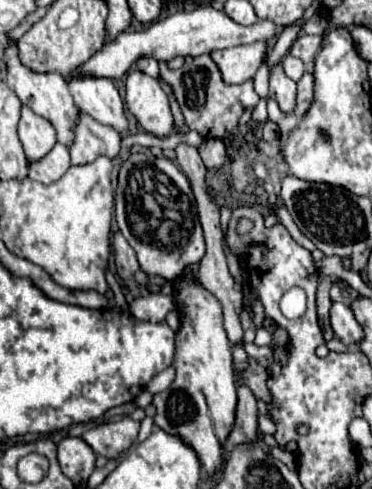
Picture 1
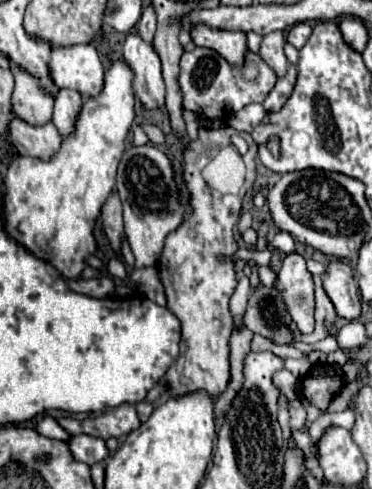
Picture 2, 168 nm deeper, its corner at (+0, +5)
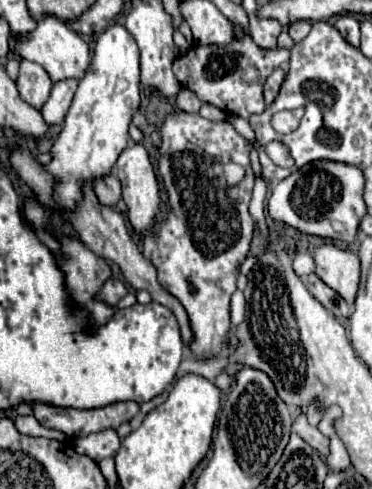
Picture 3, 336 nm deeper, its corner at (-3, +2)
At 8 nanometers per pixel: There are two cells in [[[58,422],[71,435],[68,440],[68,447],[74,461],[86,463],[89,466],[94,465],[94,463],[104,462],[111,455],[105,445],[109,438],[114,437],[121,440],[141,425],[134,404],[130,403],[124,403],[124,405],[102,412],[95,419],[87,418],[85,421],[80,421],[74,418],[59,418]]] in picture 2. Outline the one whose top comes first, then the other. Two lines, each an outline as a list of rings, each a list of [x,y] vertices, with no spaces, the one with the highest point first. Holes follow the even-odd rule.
[[[130,403],[102,412],[95,419],[87,418],[85,421],[80,421],[74,418],[59,418],[58,422],[71,436],[87,434],[103,441],[111,437],[121,440],[141,425],[134,404]]]
[[[80,434],[70,437],[68,447],[74,461],[92,466],[94,463],[104,462],[111,455],[105,442],[98,437]]]

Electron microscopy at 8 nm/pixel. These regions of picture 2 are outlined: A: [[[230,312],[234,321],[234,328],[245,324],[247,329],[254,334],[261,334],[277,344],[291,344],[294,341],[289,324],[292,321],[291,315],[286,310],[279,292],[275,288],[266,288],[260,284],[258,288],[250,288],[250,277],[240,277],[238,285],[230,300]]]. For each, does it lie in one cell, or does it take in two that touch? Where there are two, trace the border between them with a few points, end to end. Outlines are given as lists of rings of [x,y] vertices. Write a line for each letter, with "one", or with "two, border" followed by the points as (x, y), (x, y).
A: two, border (251, 289), (244, 308), (243, 323)

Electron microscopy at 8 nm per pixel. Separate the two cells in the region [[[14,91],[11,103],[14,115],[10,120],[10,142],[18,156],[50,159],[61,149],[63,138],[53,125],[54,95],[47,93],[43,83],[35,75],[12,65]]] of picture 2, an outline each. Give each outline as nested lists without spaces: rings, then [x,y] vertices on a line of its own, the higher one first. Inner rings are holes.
[[[12,65],[14,91],[11,103],[14,115],[32,126],[52,122],[54,95],[47,93],[43,83],[35,75]]]
[[[13,115],[10,120],[10,142],[18,156],[50,159],[61,149],[63,138],[52,122],[32,126]]]

